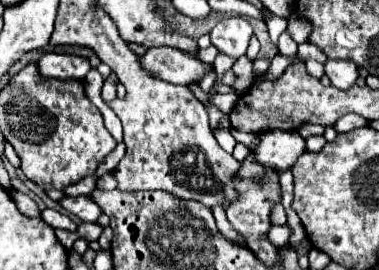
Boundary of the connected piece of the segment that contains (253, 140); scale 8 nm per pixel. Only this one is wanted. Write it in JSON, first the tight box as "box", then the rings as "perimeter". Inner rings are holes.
{"box":[232,130,260,149],"perimeter":[[[232,130],[232,135],[237,142],[240,142],[250,149],[256,148],[260,142],[260,134],[245,133],[238,130]]]}

